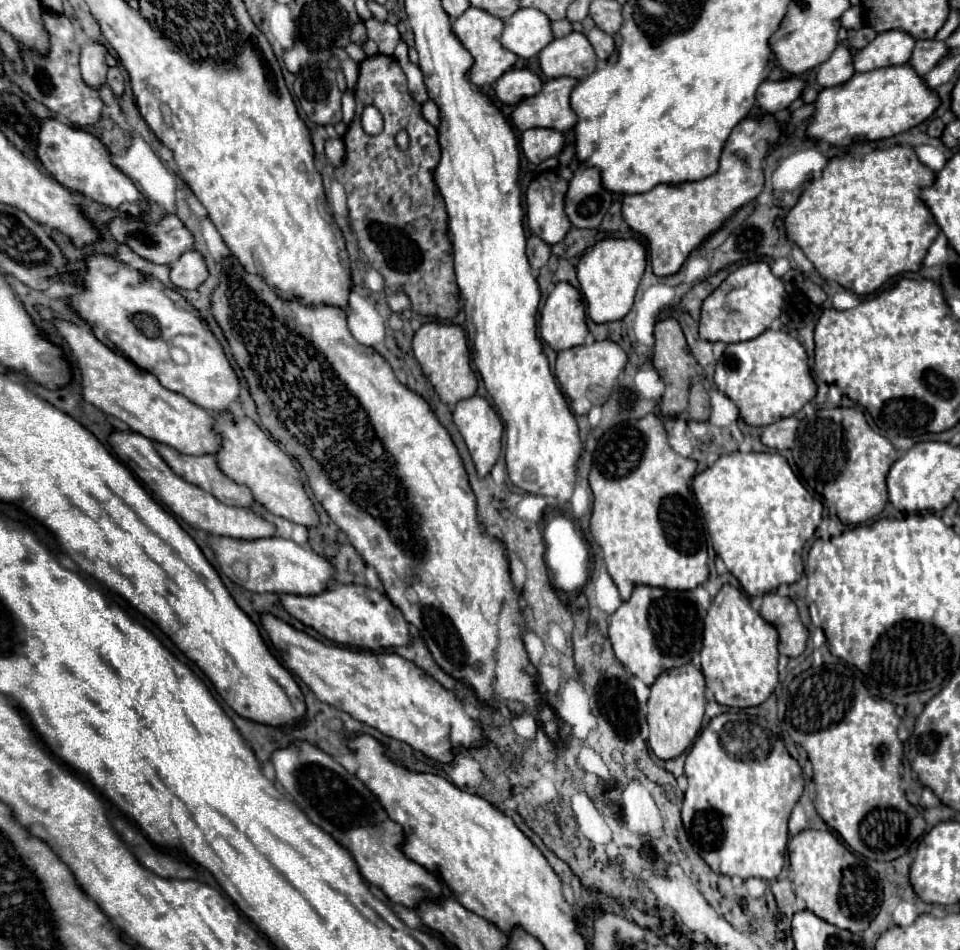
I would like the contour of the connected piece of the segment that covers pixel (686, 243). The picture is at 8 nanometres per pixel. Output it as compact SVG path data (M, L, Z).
M763 114L759 118L745 118L731 132L723 154L721 166L715 174L679 184L659 184L643 194L623 196L623 218L639 232L651 252L651 268L657 276L671 276L679 272L687 256L699 248L713 232L723 228L723 224L747 202L757 198L763 190L763 168L761 162L781 136L779 122L773 114Z

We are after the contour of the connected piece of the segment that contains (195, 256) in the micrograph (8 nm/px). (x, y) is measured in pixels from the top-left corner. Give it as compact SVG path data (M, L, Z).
M187 250L171 266L171 282L183 290L195 290L209 278L205 258L197 250Z

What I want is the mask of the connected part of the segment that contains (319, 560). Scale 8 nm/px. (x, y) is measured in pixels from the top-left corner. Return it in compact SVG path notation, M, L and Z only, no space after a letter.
M209 536L209 544L217 556L221 572L229 576L235 584L251 592L315 596L323 592L323 588L329 588L335 576L335 568L327 558L315 554L307 546L299 546L293 540L285 540L279 536L251 540L251 542Z

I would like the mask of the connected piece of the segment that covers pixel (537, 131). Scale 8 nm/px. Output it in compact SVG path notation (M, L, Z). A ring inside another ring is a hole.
M529 128L521 134L521 150L525 158L539 164L551 156L557 156L563 148L563 134L553 128Z

